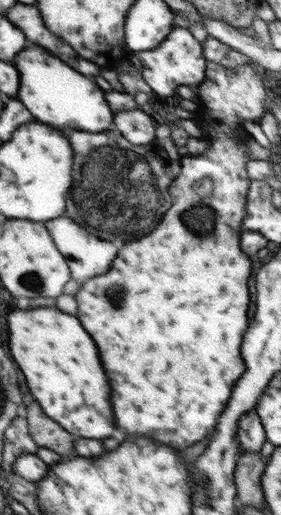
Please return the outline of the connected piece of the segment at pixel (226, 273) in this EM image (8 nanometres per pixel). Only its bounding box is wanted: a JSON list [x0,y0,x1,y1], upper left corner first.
[77,62,265,447]

